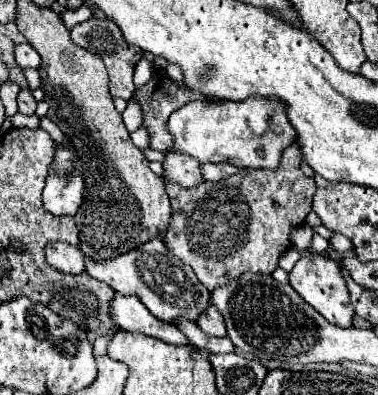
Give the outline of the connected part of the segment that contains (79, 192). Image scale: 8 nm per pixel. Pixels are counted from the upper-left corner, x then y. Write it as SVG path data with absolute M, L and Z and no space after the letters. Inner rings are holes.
M51 173L47 175L47 183L43 189L43 209L47 213L55 217L61 217L61 215L73 217L81 207L81 201L83 201L83 179L79 177L79 173L75 173L75 177L51 177Z

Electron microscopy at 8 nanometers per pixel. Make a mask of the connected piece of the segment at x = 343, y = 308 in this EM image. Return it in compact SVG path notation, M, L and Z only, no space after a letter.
M303 255L295 267L289 273L289 285L311 305L315 307L327 321L339 325L339 327L353 327L355 323L355 309L351 303L351 295L347 289L347 283L343 279L341 265L325 259L321 255Z

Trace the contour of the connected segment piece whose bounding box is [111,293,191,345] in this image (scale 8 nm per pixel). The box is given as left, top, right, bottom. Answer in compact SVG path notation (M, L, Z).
M115 293L113 305L111 305L111 315L113 315L113 321L121 329L145 333L145 335L157 337L165 343L171 343L171 345L191 345L189 339L175 325L159 321L157 317L153 317L147 311L147 307L133 295L123 297L123 295Z

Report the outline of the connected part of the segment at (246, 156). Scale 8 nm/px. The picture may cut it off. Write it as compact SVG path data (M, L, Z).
M249 97L243 101L191 101L169 117L175 137L173 151L187 153L201 163L231 163L249 169L277 169L281 153L295 141L287 107L277 97Z

